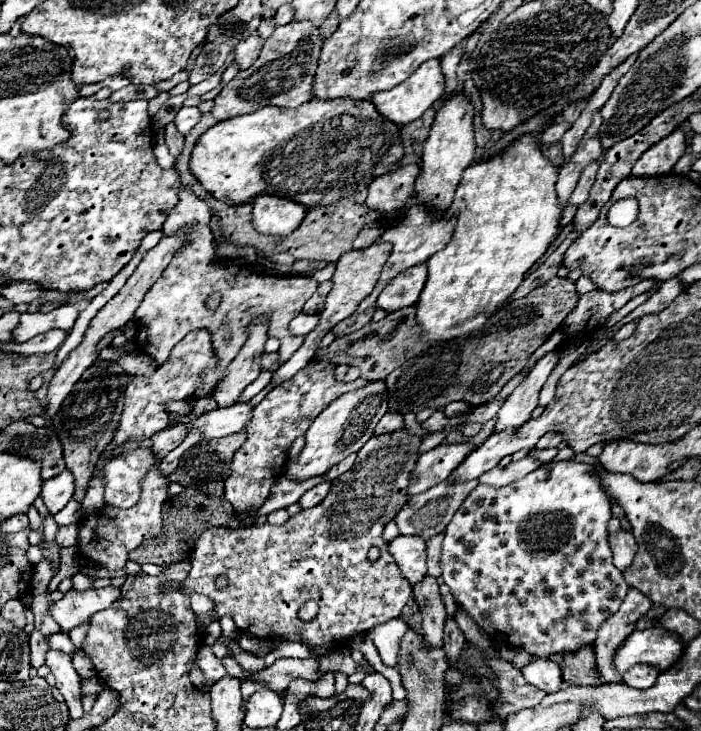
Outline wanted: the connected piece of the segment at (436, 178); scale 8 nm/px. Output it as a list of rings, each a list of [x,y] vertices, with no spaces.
[[[463,91],[453,93],[441,101],[431,133],[423,145],[421,177],[417,179],[417,193],[421,193],[421,197],[417,197],[417,201],[433,209],[447,209],[451,205],[455,189],[461,181],[461,173],[475,161],[477,147],[473,139],[473,115],[475,109],[471,105],[471,99]]]

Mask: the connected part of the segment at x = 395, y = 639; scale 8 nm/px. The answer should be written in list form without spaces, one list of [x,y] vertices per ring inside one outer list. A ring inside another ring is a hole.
[[[395,617],[395,619],[389,619],[387,623],[375,625],[369,631],[369,637],[373,639],[373,643],[375,643],[375,647],[377,647],[385,665],[389,665],[389,667],[397,665],[397,661],[399,661],[399,643],[401,643],[407,629],[409,629],[407,621],[403,617]]]

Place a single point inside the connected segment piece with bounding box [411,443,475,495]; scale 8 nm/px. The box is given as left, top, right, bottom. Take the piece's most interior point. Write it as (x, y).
(436, 465)

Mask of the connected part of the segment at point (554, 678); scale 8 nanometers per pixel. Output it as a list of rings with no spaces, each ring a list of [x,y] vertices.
[[[535,657],[535,661],[529,663],[527,667],[523,667],[521,673],[523,673],[527,683],[531,683],[533,687],[537,687],[545,693],[557,693],[563,685],[559,665],[547,661],[547,659]]]

